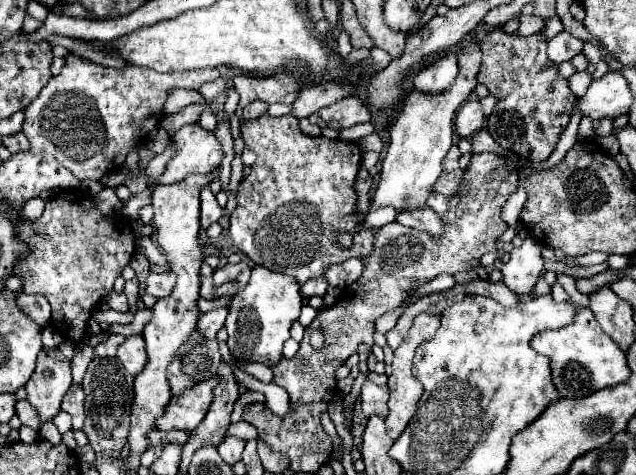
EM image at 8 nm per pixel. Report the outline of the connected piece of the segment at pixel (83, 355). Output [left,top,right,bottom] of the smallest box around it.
[71,345,94,386]

